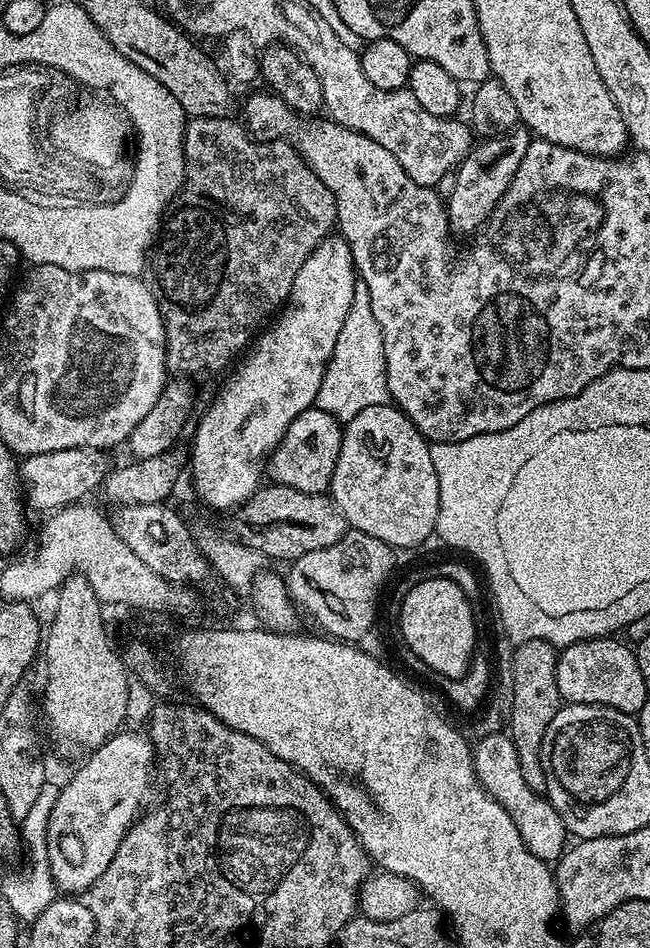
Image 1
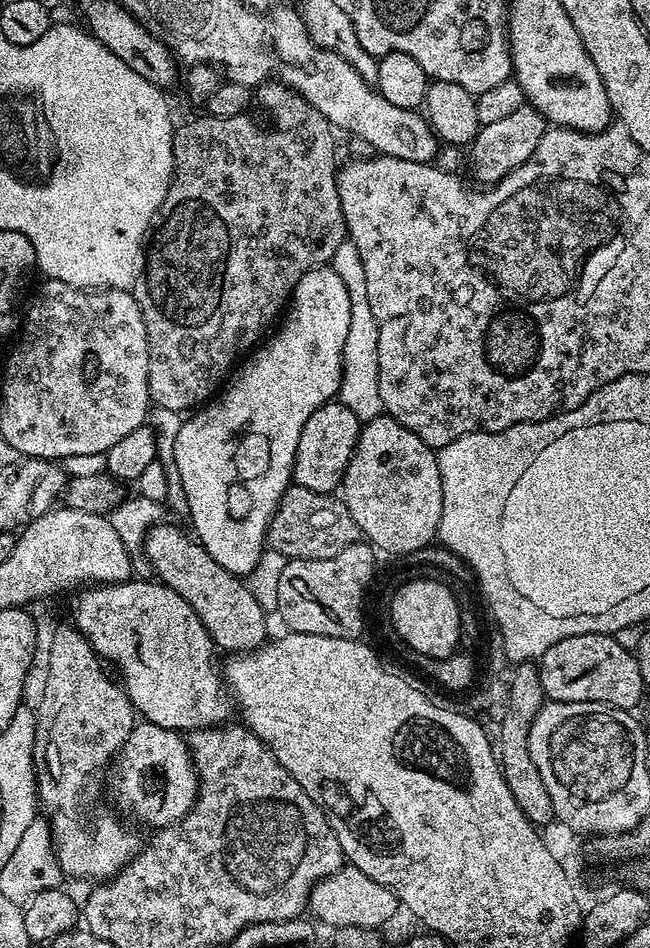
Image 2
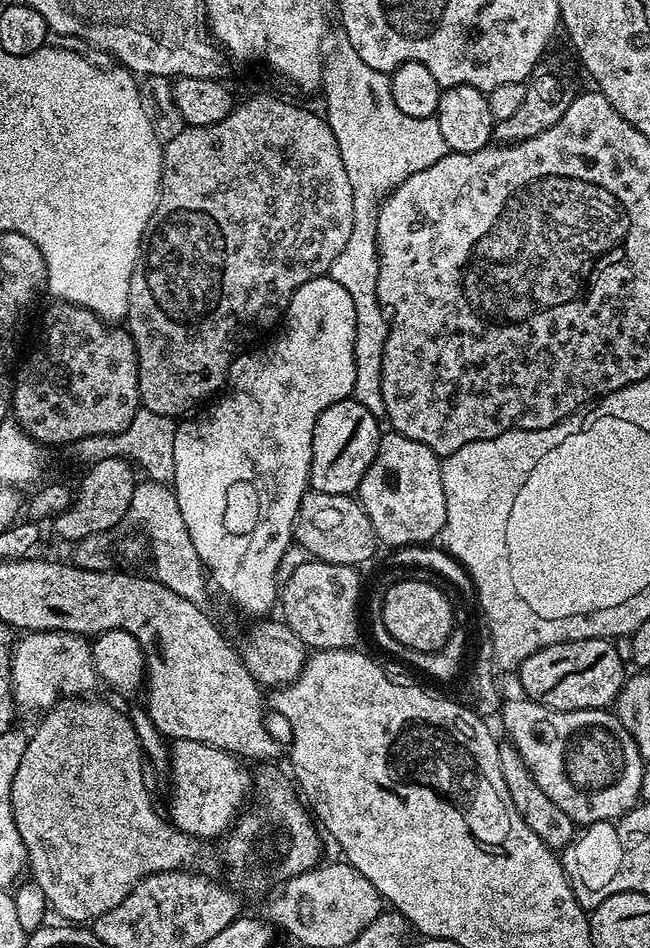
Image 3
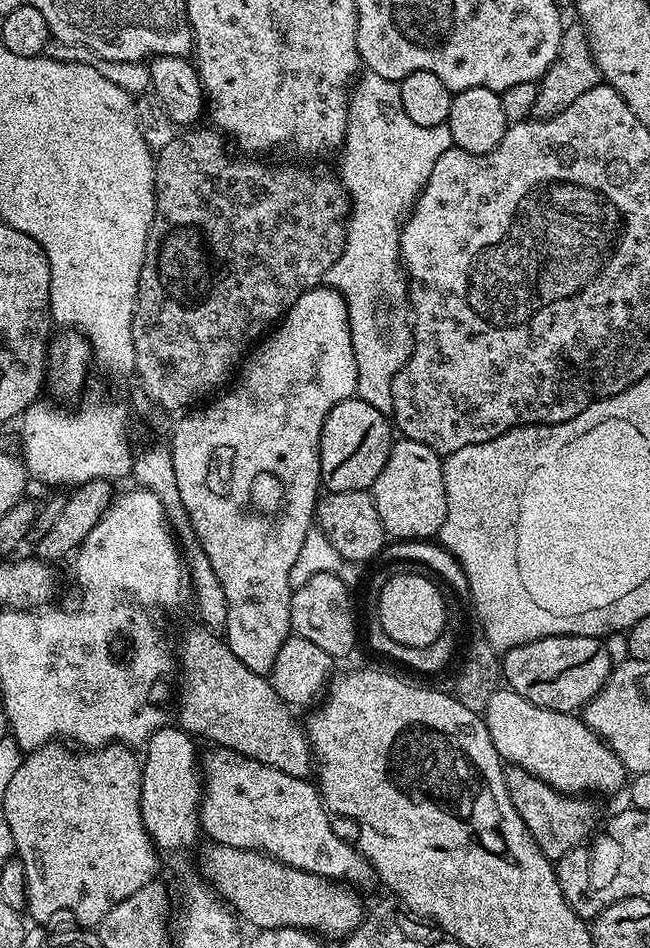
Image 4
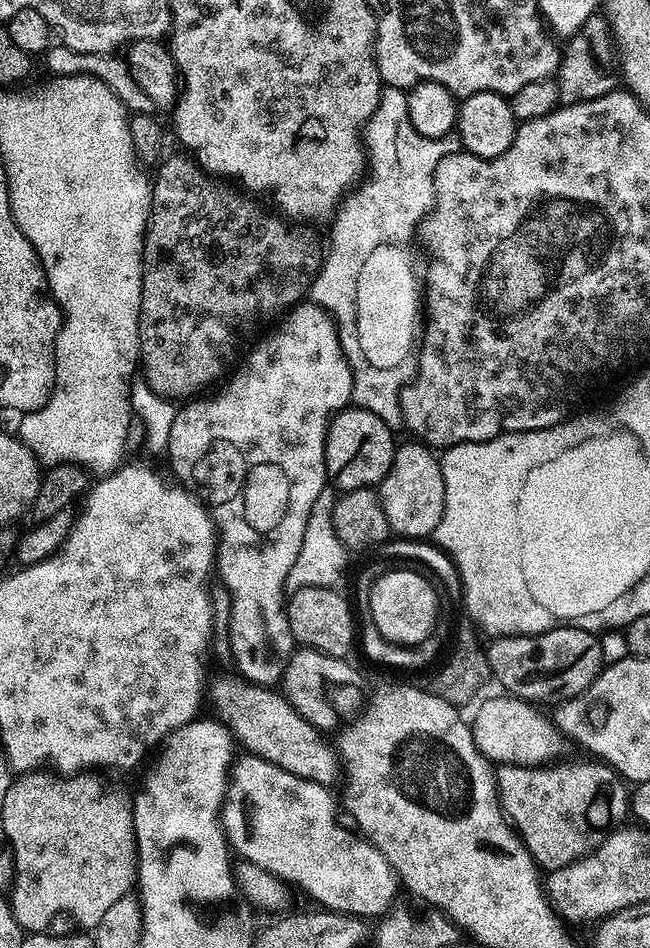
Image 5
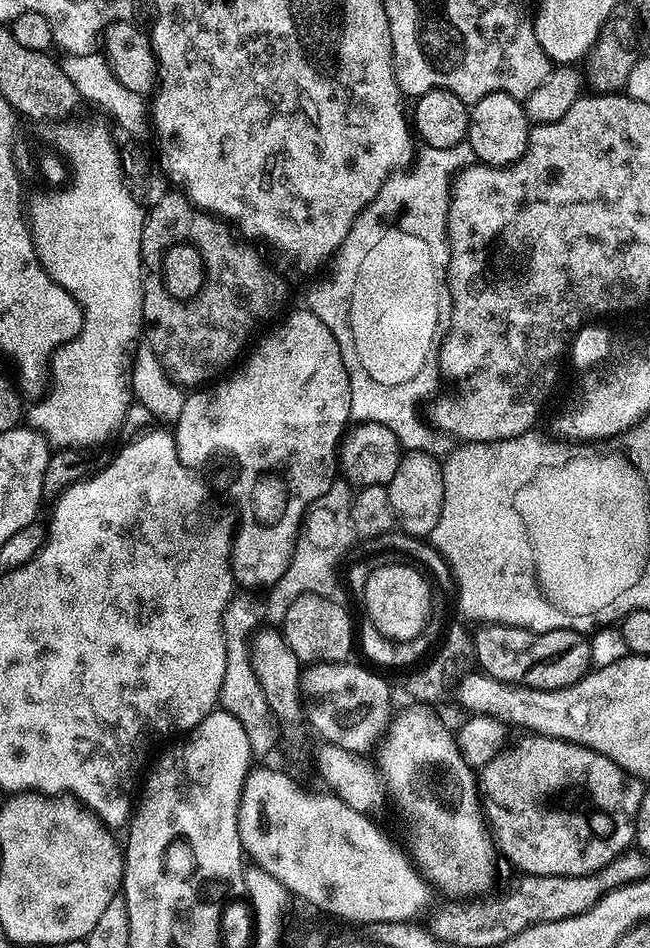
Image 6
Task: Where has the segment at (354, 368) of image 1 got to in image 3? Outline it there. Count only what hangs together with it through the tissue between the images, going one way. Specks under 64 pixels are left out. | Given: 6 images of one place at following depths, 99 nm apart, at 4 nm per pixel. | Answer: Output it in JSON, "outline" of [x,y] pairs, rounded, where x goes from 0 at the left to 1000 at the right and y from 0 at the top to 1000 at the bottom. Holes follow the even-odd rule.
{"outline":[[[551,234],[538,247],[538,255],[514,272],[509,292],[531,304],[545,319],[548,328],[548,360],[545,361],[545,382],[548,383],[548,398],[542,412],[545,421],[569,437],[580,441],[592,438],[588,424],[588,373],[597,355],[597,339],[592,326],[578,312],[578,294],[585,284],[585,272],[578,268],[578,243],[571,235]]]}

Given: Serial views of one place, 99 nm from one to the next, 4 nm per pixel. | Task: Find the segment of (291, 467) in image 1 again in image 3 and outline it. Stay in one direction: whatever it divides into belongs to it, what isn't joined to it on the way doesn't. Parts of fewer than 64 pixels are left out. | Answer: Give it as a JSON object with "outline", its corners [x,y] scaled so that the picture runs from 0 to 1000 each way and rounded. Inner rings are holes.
{"outline":[[[545,420],[514,424],[489,437],[480,463],[480,486],[474,497],[478,518],[495,521],[542,523],[549,518],[569,492],[575,487],[588,459],[586,444],[563,428]]]}

